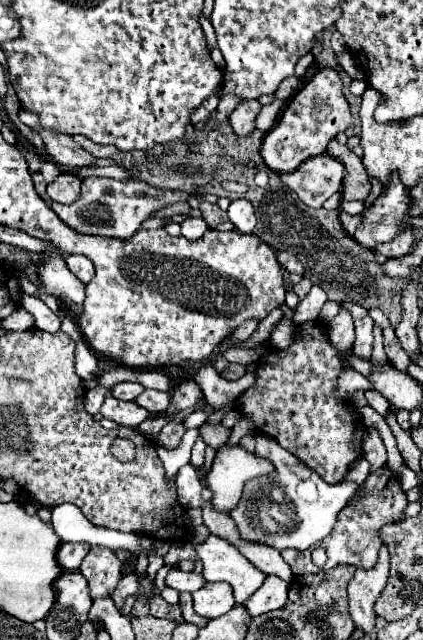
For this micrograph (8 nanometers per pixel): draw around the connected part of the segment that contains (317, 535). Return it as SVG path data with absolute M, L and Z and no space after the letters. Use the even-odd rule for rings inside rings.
M259 432L255 434L255 440L257 454L267 456L267 460L273 460L277 472L269 480L251 480L251 484L245 486L245 496L241 498L237 512L233 512L231 516L237 522L241 536L245 536L245 540L263 542L279 550L307 550L315 546L331 532L339 512L357 492L357 484L327 484L295 454L291 454L277 440L273 440L273 436Z

